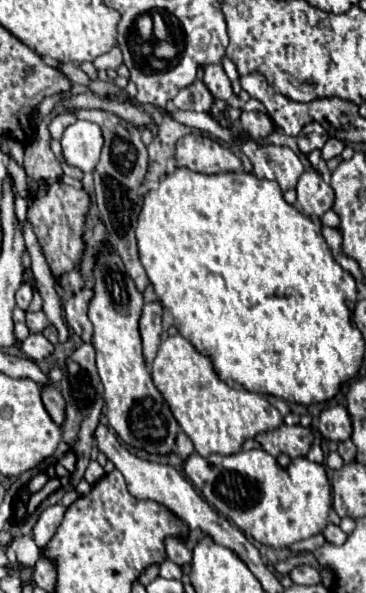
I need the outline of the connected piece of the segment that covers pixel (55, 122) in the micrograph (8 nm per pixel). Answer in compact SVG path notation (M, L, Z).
M56 114L56 116L50 120L50 124L48 124L48 132L50 132L52 138L58 140L58 138L62 136L64 128L70 126L70 124L74 124L74 122L76 122L76 118L74 118L72 114Z

